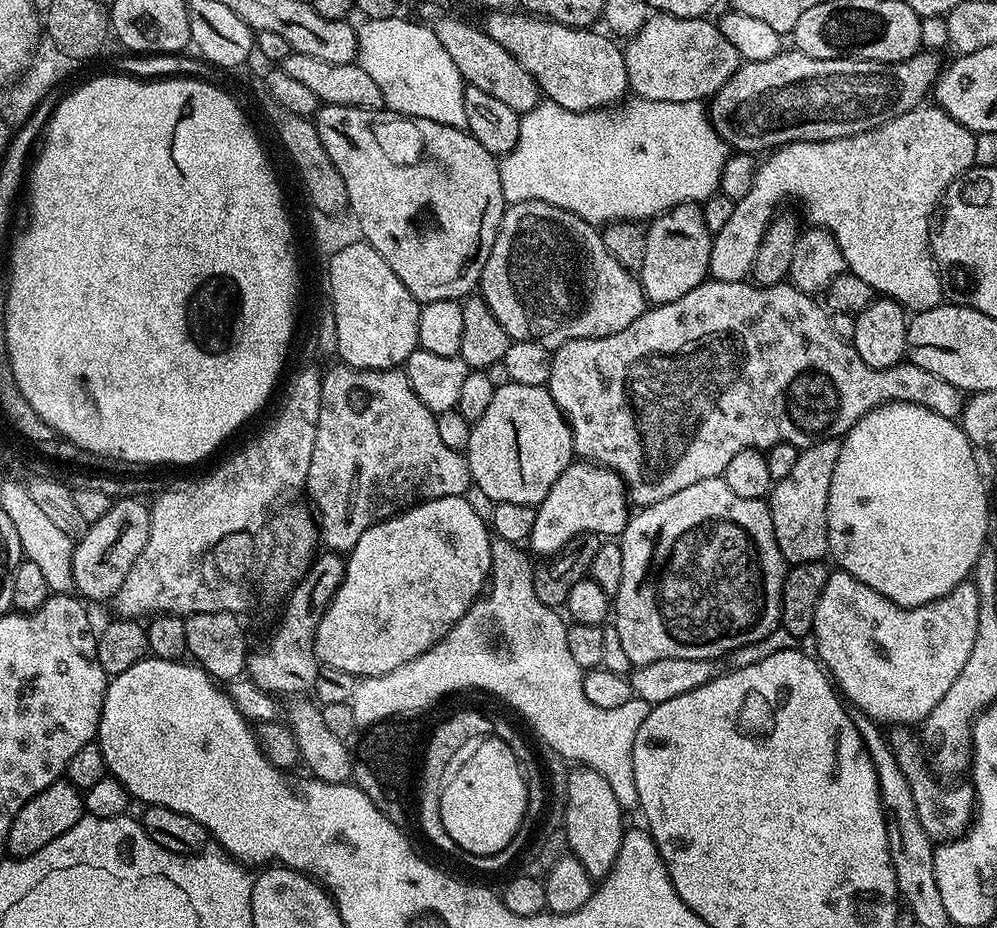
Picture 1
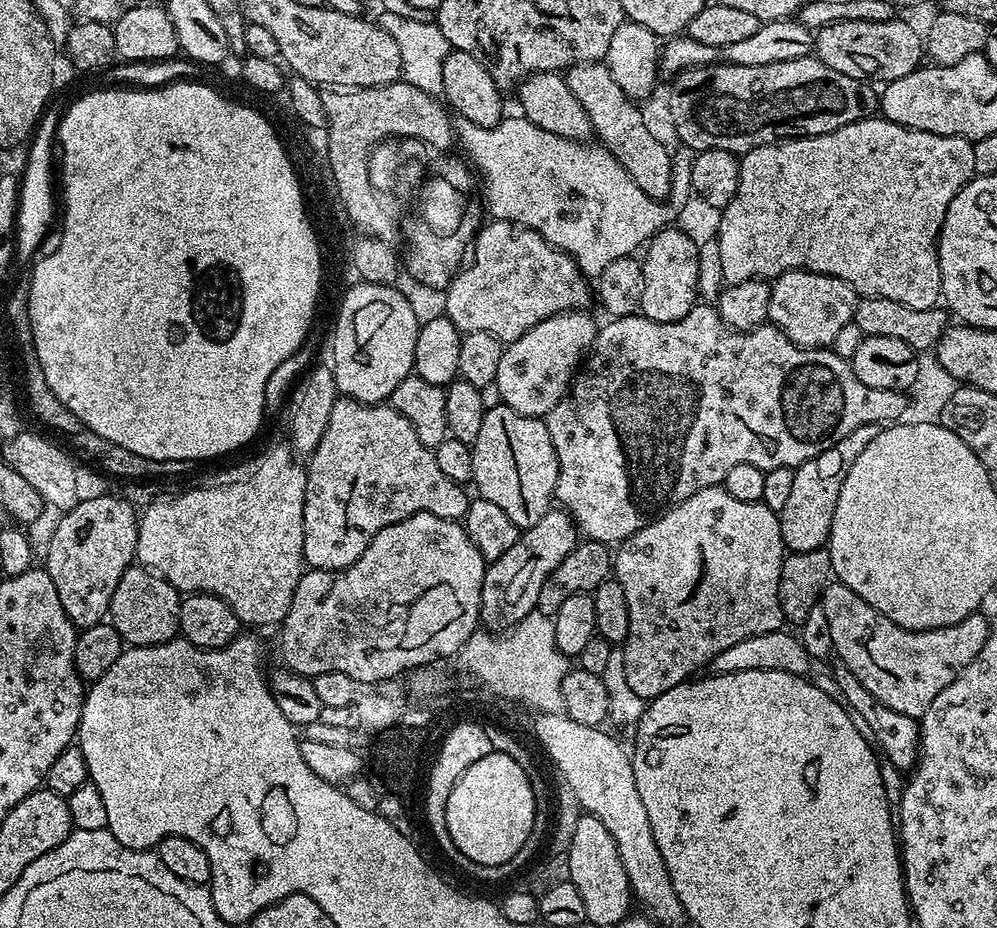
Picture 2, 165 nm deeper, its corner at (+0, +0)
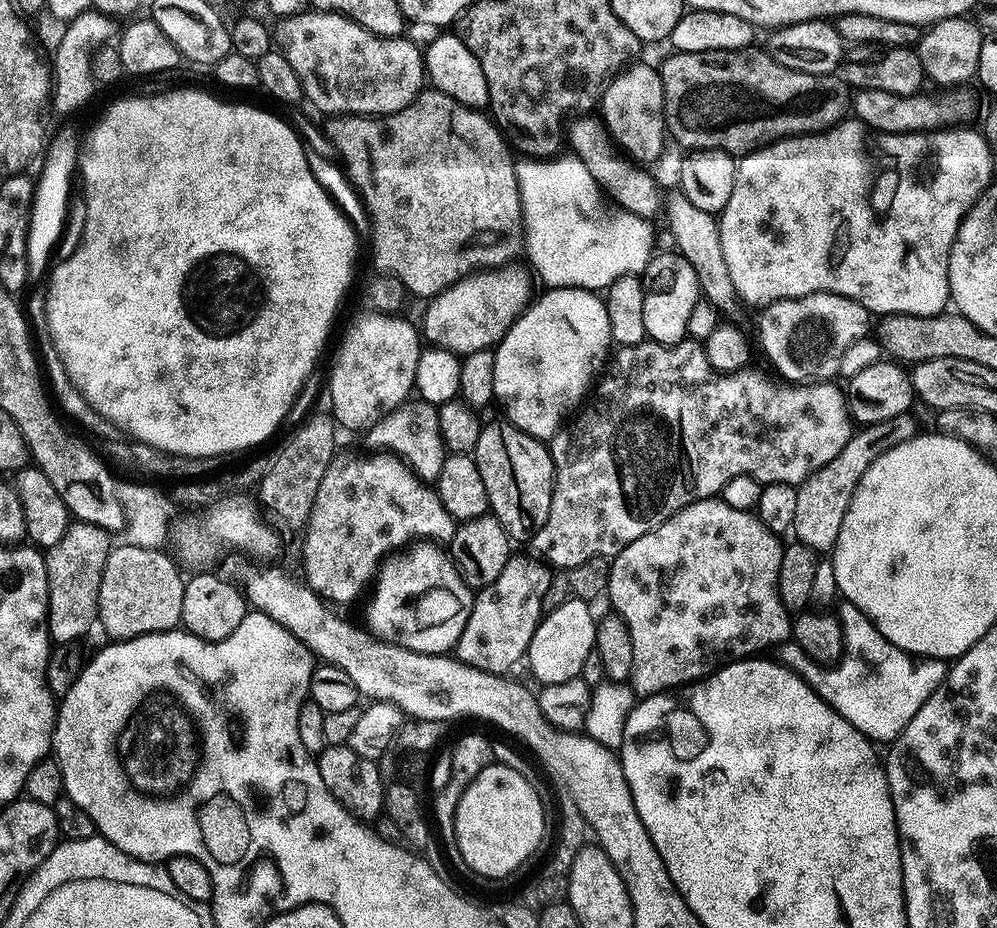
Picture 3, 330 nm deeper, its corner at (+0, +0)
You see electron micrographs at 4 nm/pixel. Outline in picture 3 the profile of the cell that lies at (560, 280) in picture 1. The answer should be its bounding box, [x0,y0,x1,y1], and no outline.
[423,266,529,358]

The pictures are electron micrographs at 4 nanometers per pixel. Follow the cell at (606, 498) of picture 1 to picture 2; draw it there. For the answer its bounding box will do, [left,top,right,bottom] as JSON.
[480,510,577,634]

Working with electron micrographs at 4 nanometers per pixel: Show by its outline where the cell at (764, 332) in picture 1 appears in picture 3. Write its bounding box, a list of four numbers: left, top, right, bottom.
[530,338,853,570]

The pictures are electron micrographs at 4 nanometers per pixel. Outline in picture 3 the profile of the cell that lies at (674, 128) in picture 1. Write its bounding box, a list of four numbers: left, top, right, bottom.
[516,154,657,293]

